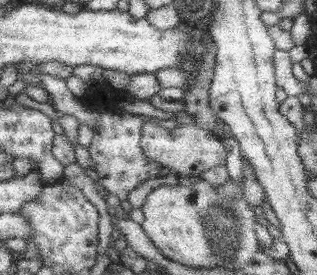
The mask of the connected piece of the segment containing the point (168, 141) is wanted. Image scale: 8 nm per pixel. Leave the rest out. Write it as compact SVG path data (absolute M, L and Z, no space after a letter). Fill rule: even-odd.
M154 119L147 121L142 128L141 146L145 156L161 163L164 167L174 169L177 176L198 176L209 168L224 165L227 162L223 140L197 124L178 125L167 129L159 126Z

